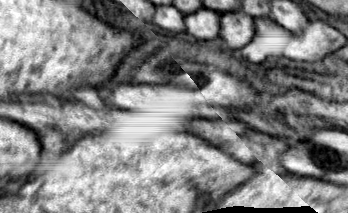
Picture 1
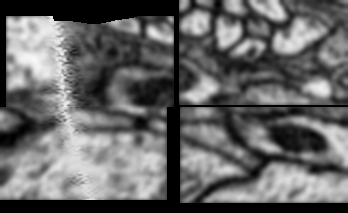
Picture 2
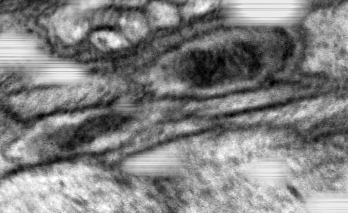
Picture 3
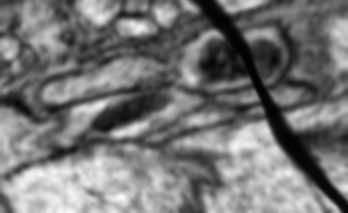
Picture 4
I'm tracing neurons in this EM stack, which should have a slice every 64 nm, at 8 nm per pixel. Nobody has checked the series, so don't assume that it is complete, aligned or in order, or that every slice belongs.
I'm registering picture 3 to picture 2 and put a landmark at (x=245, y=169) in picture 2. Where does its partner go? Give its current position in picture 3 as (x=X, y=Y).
(x=109, y=169)

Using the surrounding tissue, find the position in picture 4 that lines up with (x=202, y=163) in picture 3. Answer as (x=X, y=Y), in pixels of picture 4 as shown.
(x=215, y=156)

